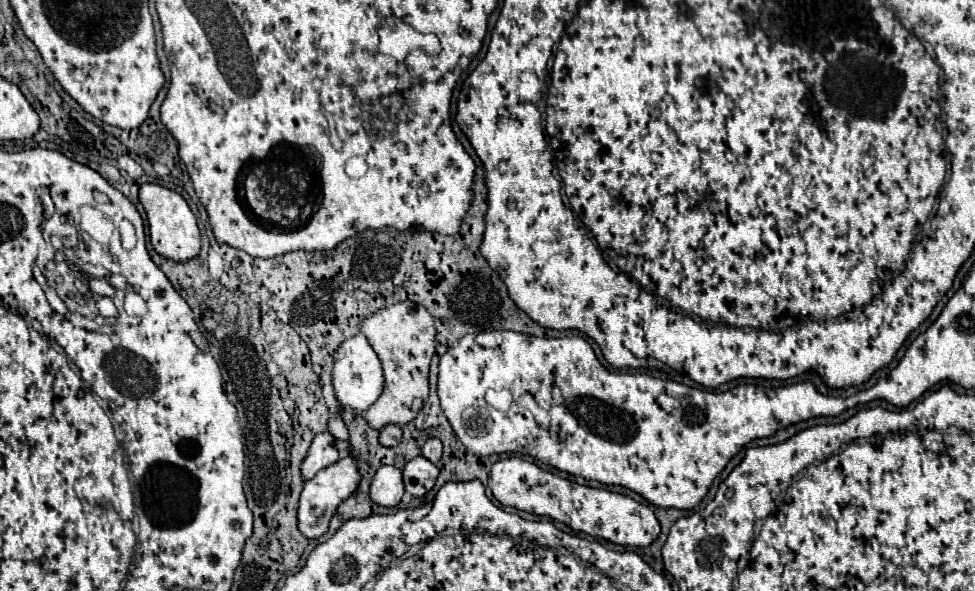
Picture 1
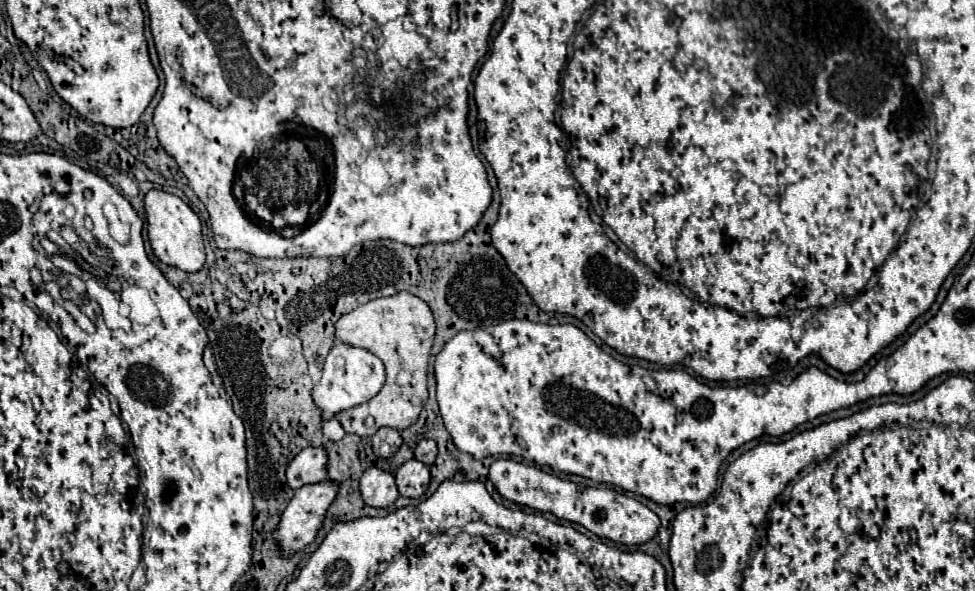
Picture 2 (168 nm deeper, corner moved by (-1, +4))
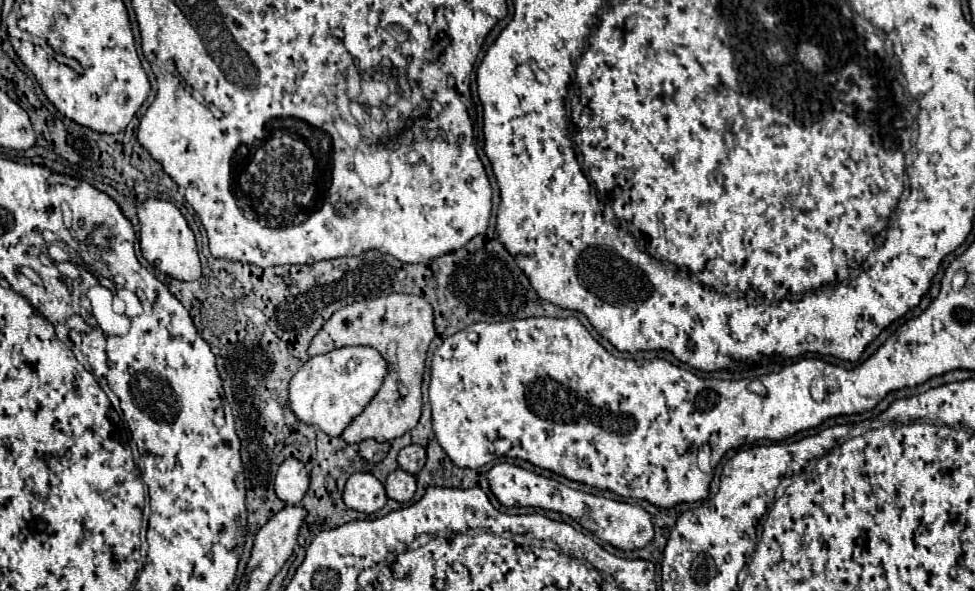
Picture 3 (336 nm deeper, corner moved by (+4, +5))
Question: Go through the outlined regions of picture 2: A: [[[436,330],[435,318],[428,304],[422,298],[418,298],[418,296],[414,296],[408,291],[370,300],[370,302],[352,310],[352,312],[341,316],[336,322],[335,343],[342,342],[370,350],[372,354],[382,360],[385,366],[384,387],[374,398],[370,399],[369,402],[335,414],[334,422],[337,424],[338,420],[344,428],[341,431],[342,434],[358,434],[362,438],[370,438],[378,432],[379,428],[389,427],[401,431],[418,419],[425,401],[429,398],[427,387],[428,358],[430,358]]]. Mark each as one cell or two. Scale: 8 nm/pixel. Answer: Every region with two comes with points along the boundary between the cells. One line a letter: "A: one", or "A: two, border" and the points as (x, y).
A: one

